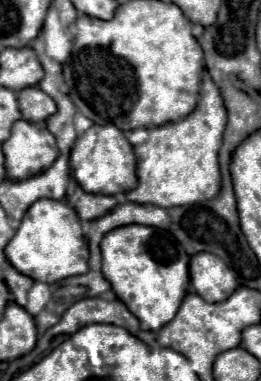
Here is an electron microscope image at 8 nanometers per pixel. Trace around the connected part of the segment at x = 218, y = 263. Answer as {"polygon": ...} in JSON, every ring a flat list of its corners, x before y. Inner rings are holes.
{"polygon":[[200,252,192,256,190,278,194,290,206,302,222,302,238,288,236,272,224,260,210,252]]}

